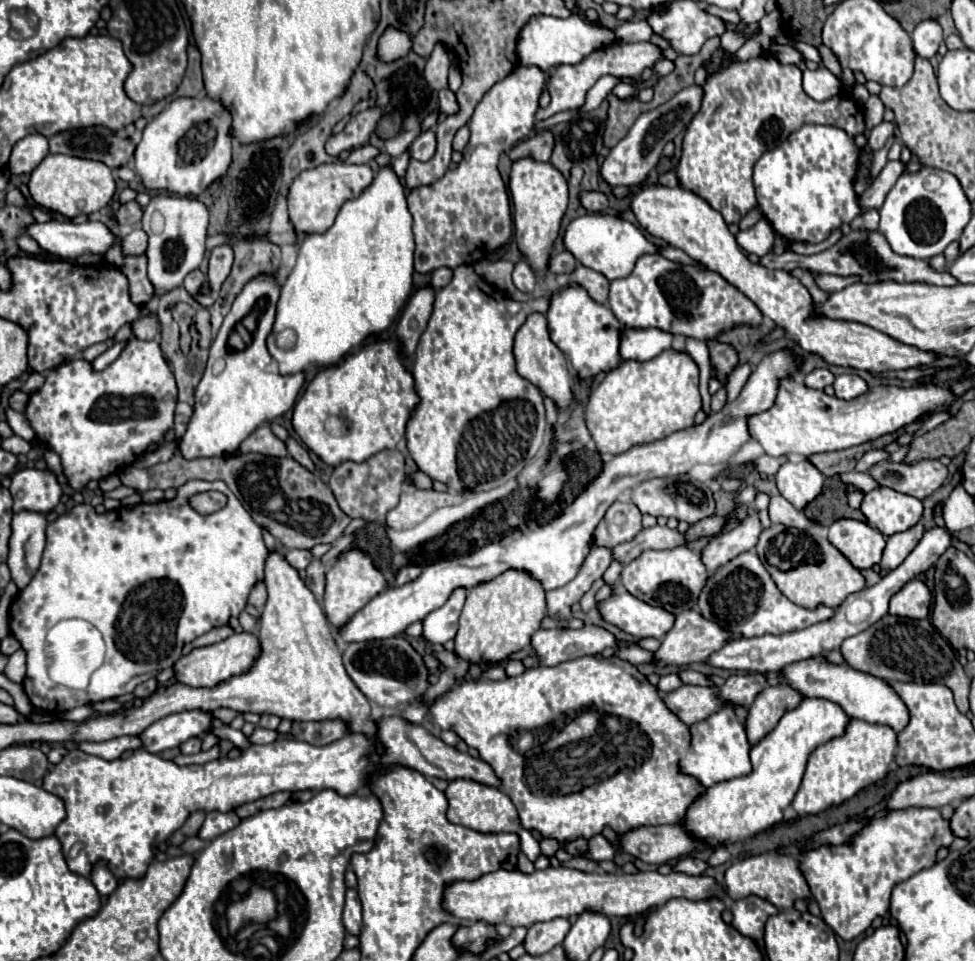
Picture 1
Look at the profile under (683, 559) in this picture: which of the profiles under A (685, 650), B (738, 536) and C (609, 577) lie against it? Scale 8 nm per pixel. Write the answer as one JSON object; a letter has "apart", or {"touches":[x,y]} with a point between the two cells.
{"A":{"touches":[686,611]},"B":{"touches":[704,563]},"C":{"touches":[619,575]}}

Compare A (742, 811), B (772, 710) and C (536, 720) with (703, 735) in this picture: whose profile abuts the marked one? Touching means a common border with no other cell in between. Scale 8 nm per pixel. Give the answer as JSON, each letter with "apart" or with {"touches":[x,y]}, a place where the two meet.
{"A":{"touches":[737,777]},"B":{"touches":[746,735]},"C":{"touches":[684,757]}}

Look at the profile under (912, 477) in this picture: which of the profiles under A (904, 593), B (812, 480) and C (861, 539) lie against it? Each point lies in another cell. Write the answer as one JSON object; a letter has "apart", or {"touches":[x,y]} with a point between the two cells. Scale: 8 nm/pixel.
{"A":"apart","B":"apart","C":"apart"}

